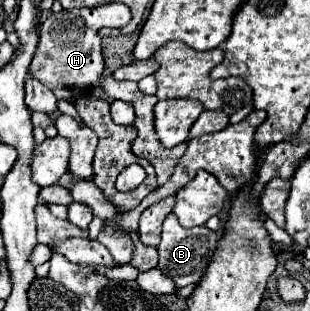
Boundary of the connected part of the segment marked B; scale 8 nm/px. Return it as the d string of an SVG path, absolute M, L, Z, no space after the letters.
M175 213L167 215L167 219L163 221L163 237L161 237L161 243L159 243L159 269L173 279L175 287L181 289L185 285L191 285L191 283L197 283L203 275L203 271L209 267L215 251L217 251L217 233L207 229L205 225L199 225L199 227L191 227L191 229L185 229L181 227L181 223L177 221Z

